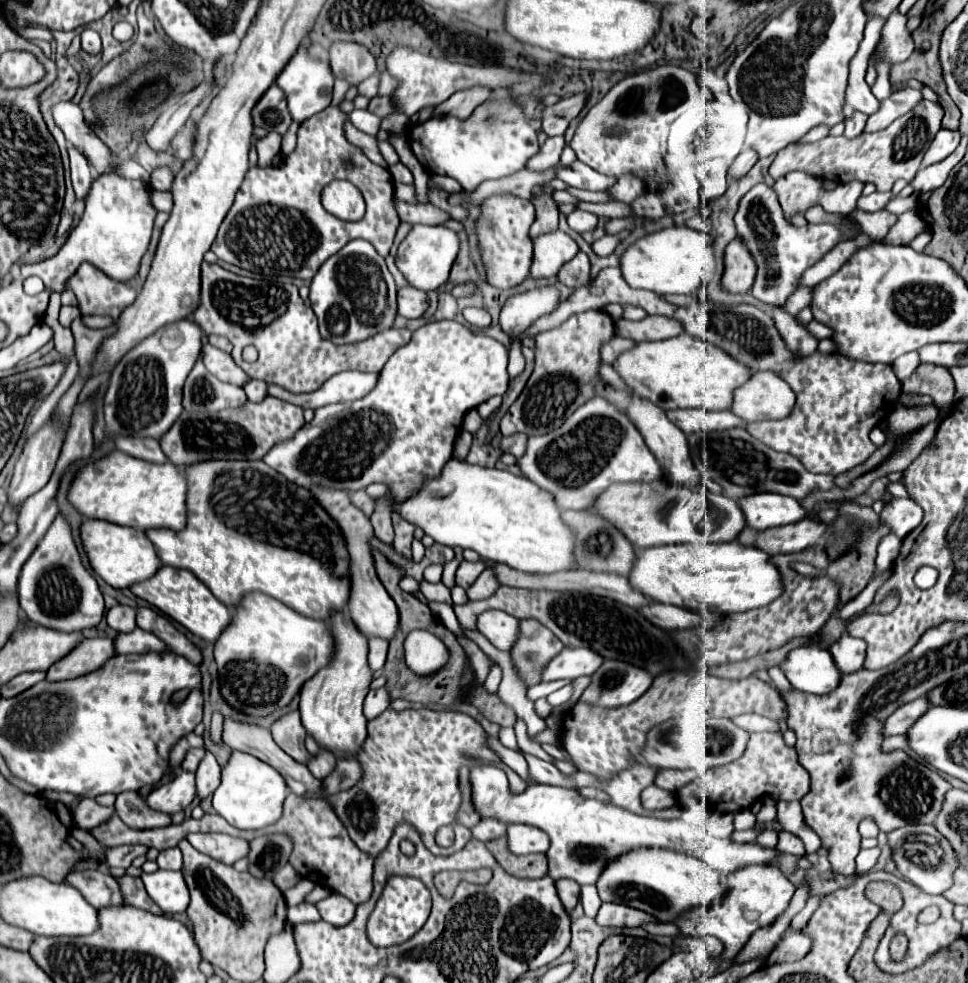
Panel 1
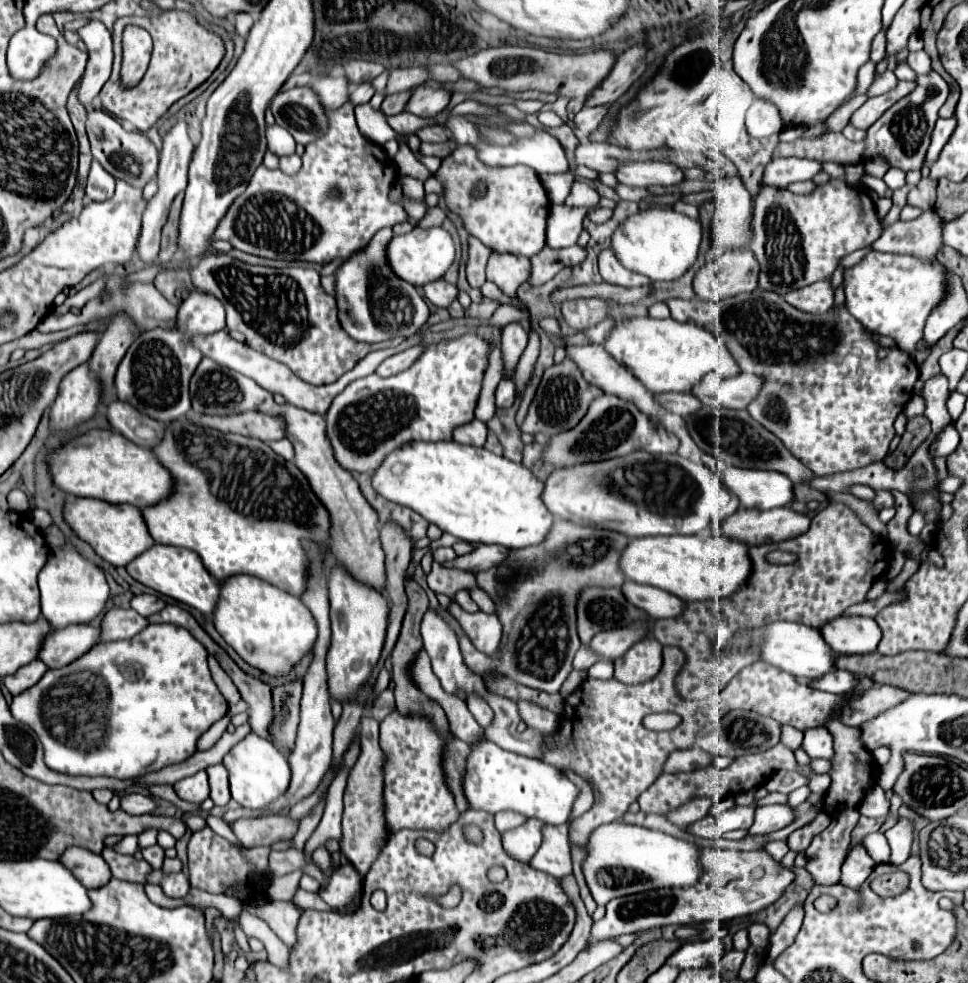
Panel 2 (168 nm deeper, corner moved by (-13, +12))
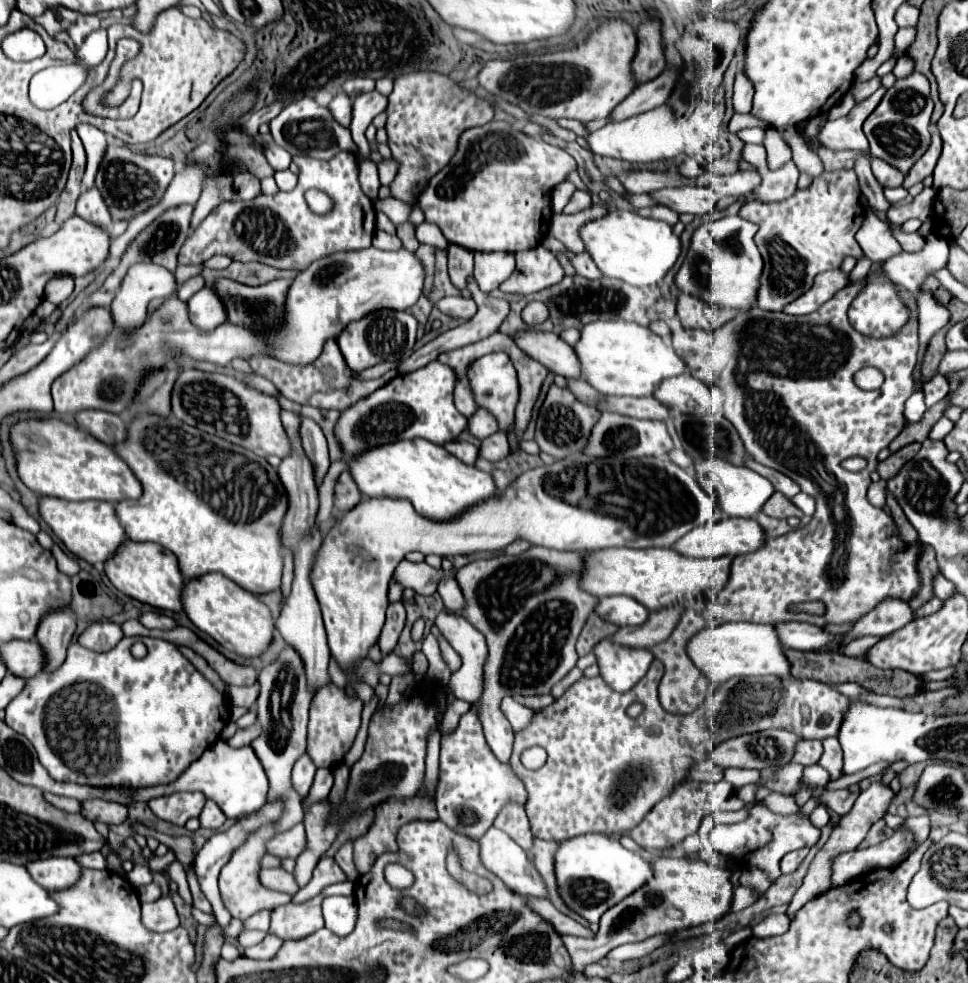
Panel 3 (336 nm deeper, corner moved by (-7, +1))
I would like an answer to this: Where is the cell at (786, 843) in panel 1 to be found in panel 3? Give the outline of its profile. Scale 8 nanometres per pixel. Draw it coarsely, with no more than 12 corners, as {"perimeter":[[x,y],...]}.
{"perimeter":[[810,848],[788,852],[780,860],[782,874],[794,872]]}

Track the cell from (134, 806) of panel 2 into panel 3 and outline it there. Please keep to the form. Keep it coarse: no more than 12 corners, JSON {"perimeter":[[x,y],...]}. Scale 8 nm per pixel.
{"perimeter":[[108,800],[82,802],[82,814],[106,824],[128,820],[128,808]]}

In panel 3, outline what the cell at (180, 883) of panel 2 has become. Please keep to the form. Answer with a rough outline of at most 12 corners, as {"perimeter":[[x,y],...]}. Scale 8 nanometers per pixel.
{"perimeter":[[170,894],[142,906],[142,924],[156,932],[180,924]]}

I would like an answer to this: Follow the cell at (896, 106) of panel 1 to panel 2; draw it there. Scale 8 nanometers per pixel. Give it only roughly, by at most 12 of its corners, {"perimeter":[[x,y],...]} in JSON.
{"perimeter":[[898,81],[894,89],[868,101],[852,113],[850,125],[868,129],[914,83]]}

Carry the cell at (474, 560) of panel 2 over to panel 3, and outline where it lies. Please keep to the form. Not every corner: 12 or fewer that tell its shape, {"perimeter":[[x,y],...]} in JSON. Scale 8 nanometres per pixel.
{"perimeter":[[402,560],[394,572],[404,588],[430,596],[444,570]]}

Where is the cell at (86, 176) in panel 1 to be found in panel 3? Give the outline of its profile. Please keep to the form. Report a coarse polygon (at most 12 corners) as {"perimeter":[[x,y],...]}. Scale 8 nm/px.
{"perimeter":[[96,186],[80,194],[76,214],[110,228],[108,206]]}

